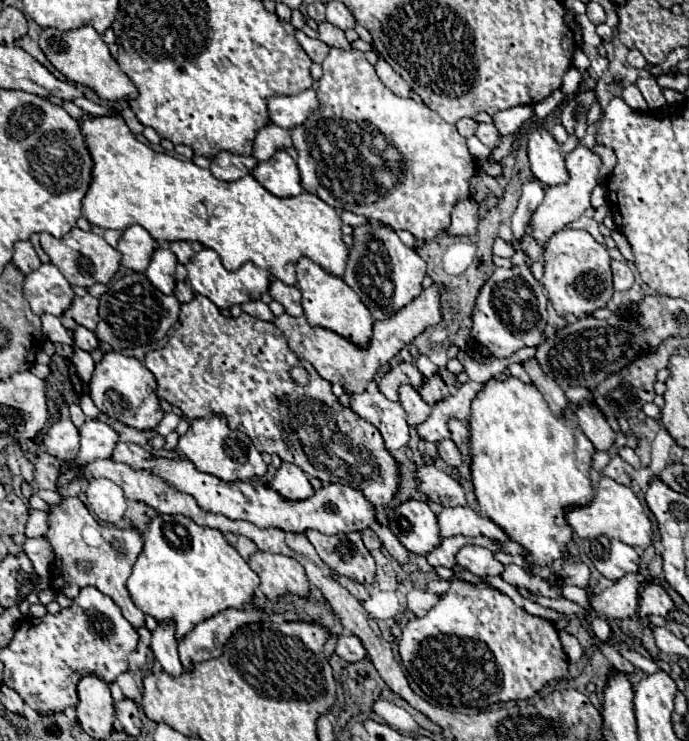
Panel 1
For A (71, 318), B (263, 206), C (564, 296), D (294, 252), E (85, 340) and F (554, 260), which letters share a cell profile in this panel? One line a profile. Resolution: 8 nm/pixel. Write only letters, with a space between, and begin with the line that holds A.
A
B D
C F
E

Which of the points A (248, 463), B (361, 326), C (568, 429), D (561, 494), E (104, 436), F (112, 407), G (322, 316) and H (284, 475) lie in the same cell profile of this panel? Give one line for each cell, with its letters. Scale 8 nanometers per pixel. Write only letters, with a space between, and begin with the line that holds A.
A
B G
C D
E
F
H

